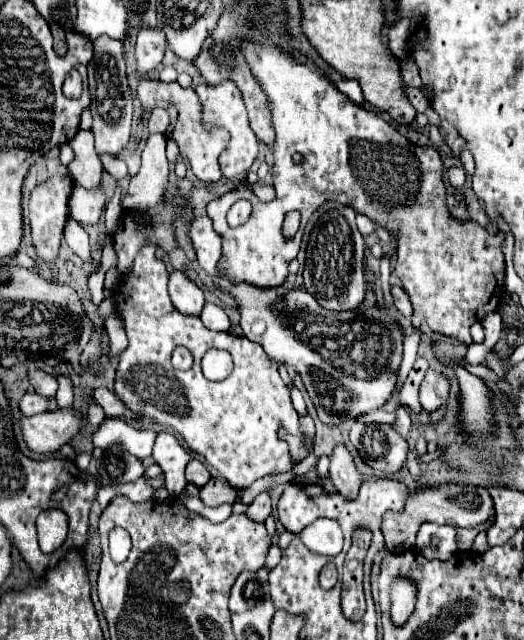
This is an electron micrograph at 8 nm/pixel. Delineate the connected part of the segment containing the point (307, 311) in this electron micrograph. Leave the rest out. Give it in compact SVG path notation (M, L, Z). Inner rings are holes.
M208 216L192 222L190 238L200 266L218 282L220 290L236 298L242 314L240 328L244 336L256 340L272 360L290 364L298 370L310 398L316 402L316 412L322 424L338 426L344 420L356 420L372 410L378 410L388 402L396 390L404 338L402 326L394 316L384 312L380 306L358 312L332 312L322 308L306 290L284 292L284 288L264 290L250 284L230 284L228 280L220 280L216 276L222 240L216 236ZM352 350L366 352L366 360L354 362L350 356Z

